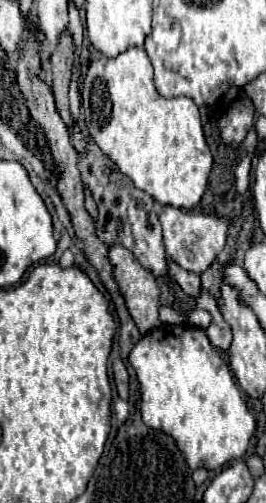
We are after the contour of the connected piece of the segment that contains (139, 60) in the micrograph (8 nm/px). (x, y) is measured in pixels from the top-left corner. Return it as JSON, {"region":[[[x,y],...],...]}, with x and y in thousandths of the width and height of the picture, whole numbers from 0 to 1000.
{"region":[[[489,93],[436,117],[361,113],[308,161],[308,217],[338,272],[519,376],[549,380],[602,408],[647,408],[662,416],[722,416],[752,404],[782,372],[805,316],[759,260],[744,213],[714,193],[624,197],[579,177],[571,129],[541,97]]]}

